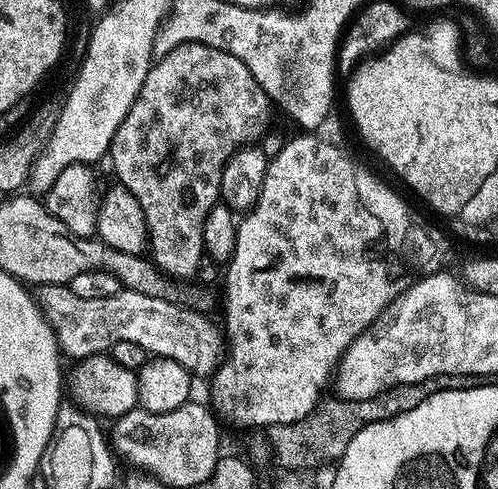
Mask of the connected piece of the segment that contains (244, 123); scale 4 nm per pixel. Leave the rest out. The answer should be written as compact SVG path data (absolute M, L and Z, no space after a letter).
M190 42L170 50L169 53L162 55L152 65L151 70L145 76L145 84L141 84L141 92L137 92L137 96L125 116L125 120L121 120L121 128L117 128L117 132L113 136L109 151L109 163L111 162L116 176L119 177L116 178L118 185L129 188L129 192L133 192L133 196L137 196L137 204L141 204L141 212L147 225L149 258L164 275L170 276L172 279L187 278L191 273L195 274L198 271L199 262L205 255L203 251L205 216L209 216L209 212L220 201L221 172L225 168L229 156L233 156L235 150L238 150L244 144L250 143L252 140L258 139L268 129L267 113L270 112L271 107L273 107L272 100L257 84L257 80L253 80L249 68L245 68L245 64L241 60L237 60L237 56L233 56L224 50L217 50L196 42Z

